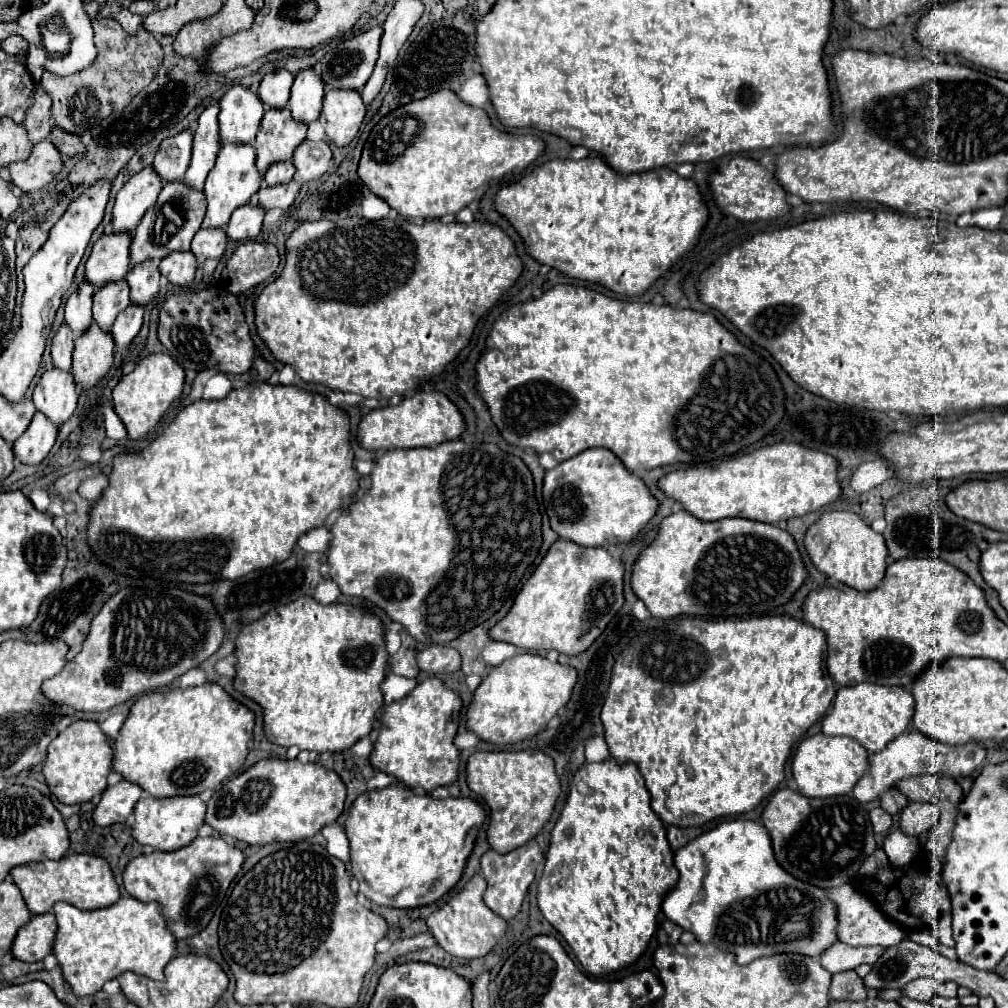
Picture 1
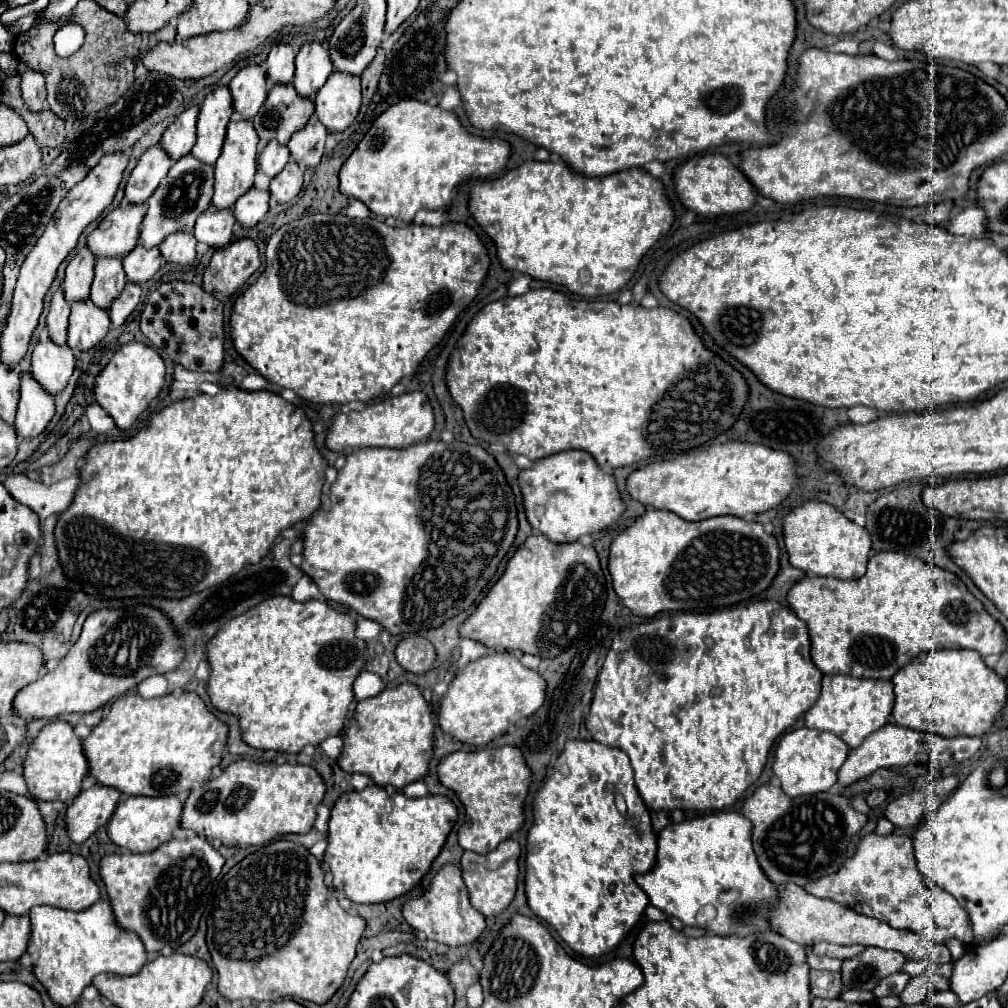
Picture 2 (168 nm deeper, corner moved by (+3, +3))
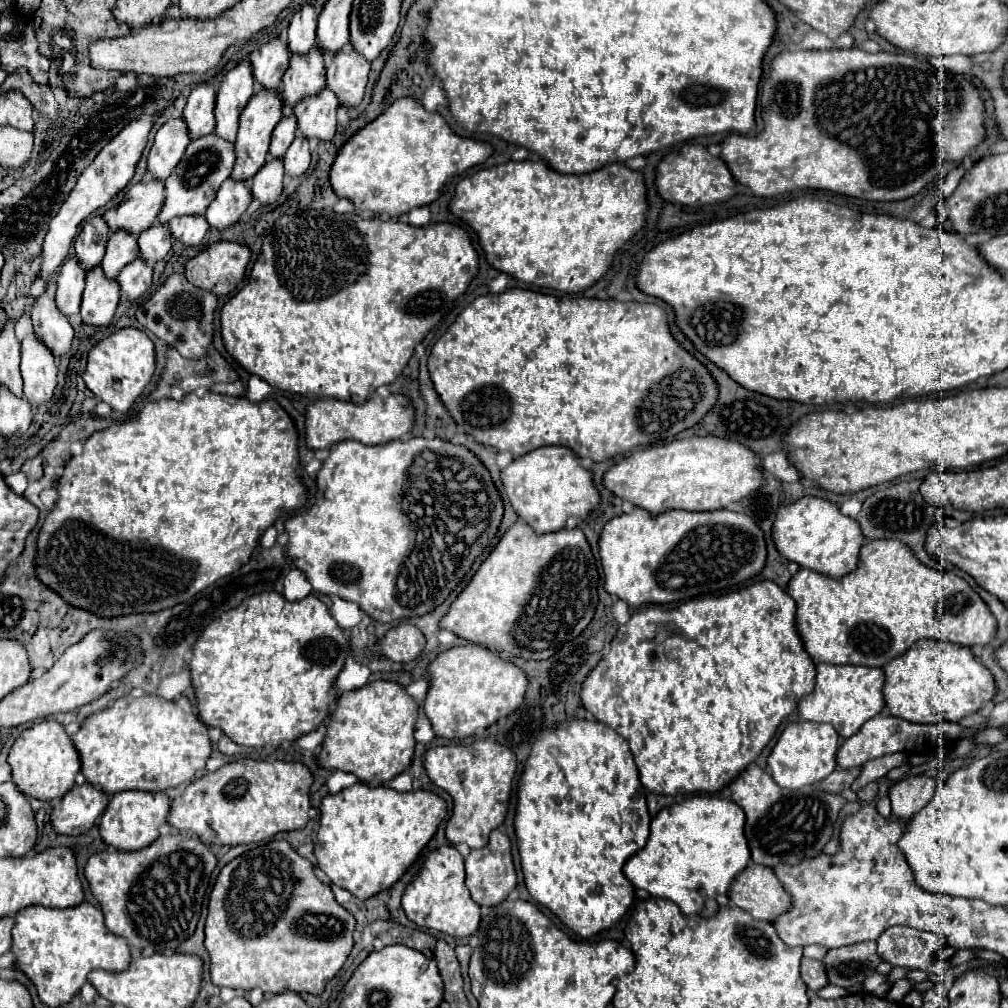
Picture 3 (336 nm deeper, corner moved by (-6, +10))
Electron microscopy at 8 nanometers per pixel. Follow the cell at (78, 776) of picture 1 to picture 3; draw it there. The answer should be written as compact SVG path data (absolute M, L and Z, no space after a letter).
M41 721L19 735L9 751L9 765L13 769L13 783L29 797L53 801L61 799L73 785L81 771L79 751L59 721Z

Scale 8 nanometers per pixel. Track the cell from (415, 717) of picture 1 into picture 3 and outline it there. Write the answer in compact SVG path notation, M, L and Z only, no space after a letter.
M373 681L361 689L341 693L337 701L337 711L333 711L327 721L327 735L325 735L323 751L319 753L319 765L331 771L339 769L339 771L355 773L365 783L389 783L399 773L403 773L413 761L413 753L417 745L415 741L417 711L419 711L417 701L405 691L403 685L395 681Z

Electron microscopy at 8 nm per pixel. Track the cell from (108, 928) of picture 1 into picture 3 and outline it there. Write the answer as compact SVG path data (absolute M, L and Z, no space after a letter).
M81 903L77 907L67 907L67 909L49 909L49 907L41 907L41 905L29 905L29 907L21 909L15 915L11 949L17 955L17 967L31 977L41 1001L49 1007L61 1007L61 1005L69 1003L79 993L79 989L87 983L87 975L93 969L125 971L131 965L131 947L129 947L127 939L109 933L103 911L91 903Z

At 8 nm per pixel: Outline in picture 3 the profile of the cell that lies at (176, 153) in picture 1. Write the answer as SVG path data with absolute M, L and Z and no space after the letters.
M197 85L191 91L187 105L183 109L183 119L187 123L191 141L213 133L215 129L213 105L215 105L215 89L211 85Z

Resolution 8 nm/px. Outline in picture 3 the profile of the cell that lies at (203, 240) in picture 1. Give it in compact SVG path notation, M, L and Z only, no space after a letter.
M229 179L225 181L225 185L221 185L213 203L207 207L205 219L213 229L219 231L227 229L239 221L239 217L249 207L249 203L251 203L249 189L241 181L233 183Z

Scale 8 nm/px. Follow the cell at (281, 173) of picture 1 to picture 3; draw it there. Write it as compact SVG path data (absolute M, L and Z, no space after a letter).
M295 115L283 117L277 127L273 129L273 137L271 137L271 147L269 147L269 155L273 159L283 159L283 155L287 153L289 145L293 143L297 133L297 119Z

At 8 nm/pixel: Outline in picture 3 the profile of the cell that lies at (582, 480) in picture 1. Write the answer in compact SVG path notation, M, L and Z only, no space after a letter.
M549 445L517 457L503 469L503 485L517 515L527 521L537 533L553 533L567 527L569 517L585 519L601 505L601 495L595 489L593 473L579 463L569 447Z

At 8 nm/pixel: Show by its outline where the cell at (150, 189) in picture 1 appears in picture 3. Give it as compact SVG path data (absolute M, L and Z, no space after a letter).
M181 117L163 123L147 155L147 171L151 173L151 177L157 181L165 181L181 161L189 141L191 139Z

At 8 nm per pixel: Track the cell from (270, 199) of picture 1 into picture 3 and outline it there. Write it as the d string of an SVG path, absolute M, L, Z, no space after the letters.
M297 135L297 139L293 141L293 145L283 157L283 165L285 165L287 177L291 179L299 179L301 175L307 173L311 165L311 151L309 151L309 141L305 137Z

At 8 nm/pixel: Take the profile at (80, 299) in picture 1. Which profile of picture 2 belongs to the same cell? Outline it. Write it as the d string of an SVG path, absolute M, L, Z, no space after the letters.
M88 246L80 248L78 254L68 262L66 278L62 284L68 302L86 300L90 296L90 284L94 280L94 262L96 256L92 256Z

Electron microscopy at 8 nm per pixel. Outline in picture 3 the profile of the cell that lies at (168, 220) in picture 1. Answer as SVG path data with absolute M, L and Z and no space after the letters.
M207 135L189 143L183 159L175 167L169 179L165 179L165 203L159 213L159 223L167 225L175 217L183 215L203 215L209 203L213 201L217 189L225 179L229 179L231 169L235 163L233 143L221 141L217 135Z

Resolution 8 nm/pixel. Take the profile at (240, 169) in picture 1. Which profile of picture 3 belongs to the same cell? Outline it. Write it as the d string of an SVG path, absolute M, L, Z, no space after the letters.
M259 89L249 99L249 103L243 109L241 119L239 119L239 133L237 133L237 141L235 141L237 159L235 159L235 167L231 171L233 181L247 181L265 165L271 131L275 129L275 125L279 123L281 117L283 117L283 113L281 113L281 97L277 97L277 93L269 93L267 89Z

